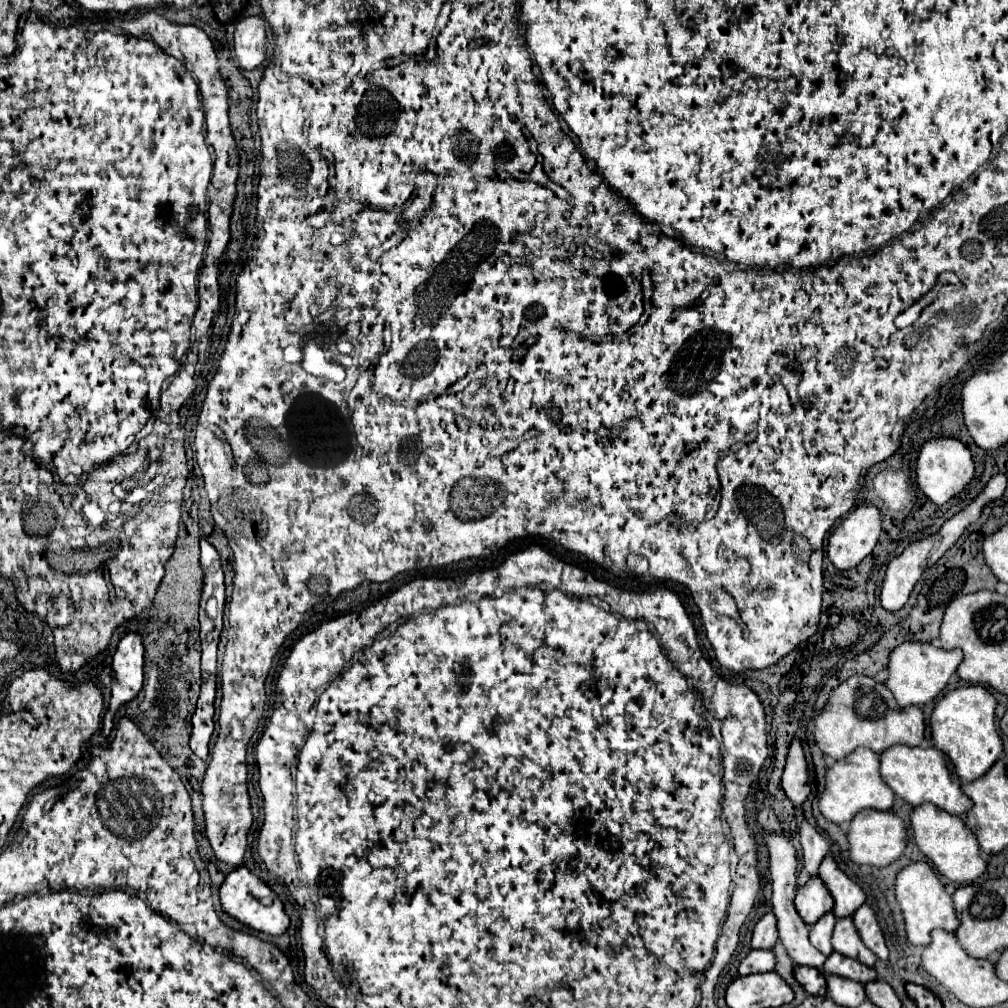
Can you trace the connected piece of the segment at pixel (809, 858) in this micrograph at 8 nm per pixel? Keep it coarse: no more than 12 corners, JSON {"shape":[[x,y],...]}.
{"shape":[[802,822],[800,834],[804,850],[804,872],[816,876],[830,844],[820,830]]}

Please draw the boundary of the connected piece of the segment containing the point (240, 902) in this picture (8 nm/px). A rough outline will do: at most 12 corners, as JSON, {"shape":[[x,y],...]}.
{"shape":[[246,866],[220,886],[222,910],[272,936],[288,930],[278,896]]}

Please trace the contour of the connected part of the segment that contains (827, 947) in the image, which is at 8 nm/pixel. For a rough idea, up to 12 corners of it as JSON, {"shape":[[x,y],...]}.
{"shape":[[830,912],[810,928],[810,942],[822,954],[832,954],[836,916]]}

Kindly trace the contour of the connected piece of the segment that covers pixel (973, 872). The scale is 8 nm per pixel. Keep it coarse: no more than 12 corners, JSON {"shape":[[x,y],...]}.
{"shape":[[934,804],[912,812],[918,848],[946,880],[986,872],[978,840],[960,816]]}

